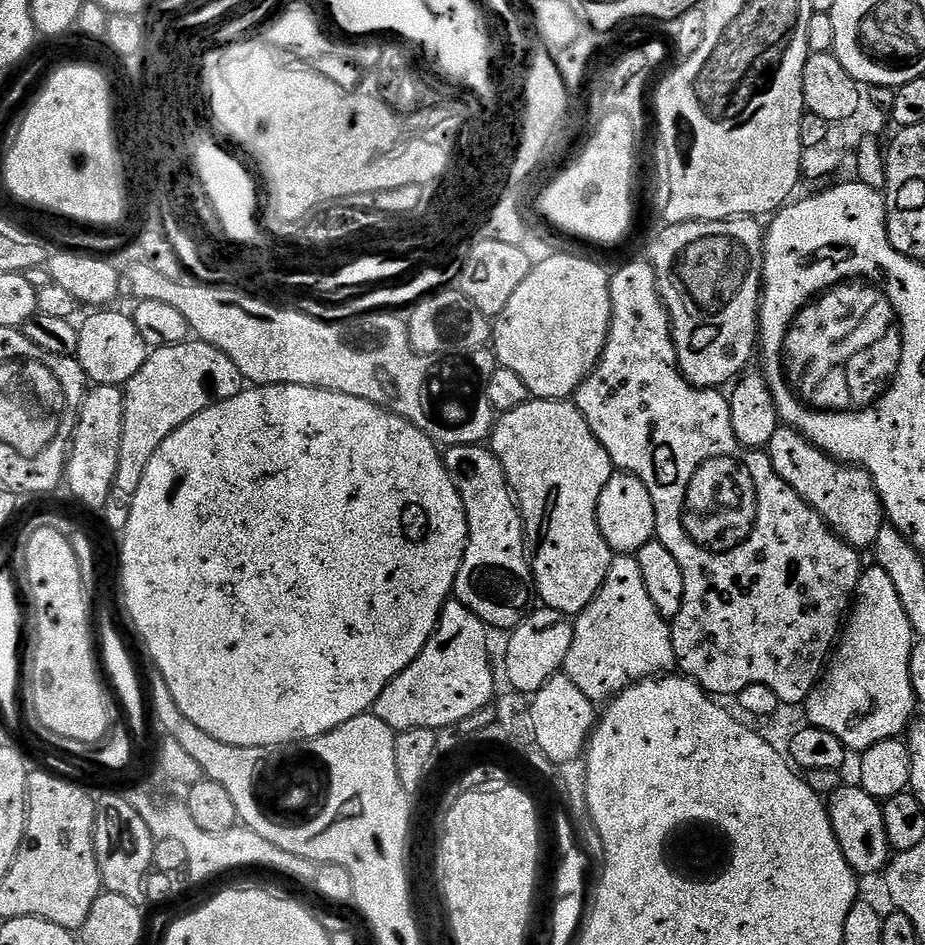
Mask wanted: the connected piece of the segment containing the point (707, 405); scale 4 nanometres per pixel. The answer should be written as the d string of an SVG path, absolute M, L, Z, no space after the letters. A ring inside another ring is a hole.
M647 258L641 260L632 260L629 264L621 266L617 272L611 273L608 289L610 290L610 302L612 303L612 321L608 327L608 341L600 355L600 361L596 364L595 370L580 383L580 387L576 389L574 403L576 409L582 414L582 418L586 418L586 422L590 426L590 430L594 430L594 438L598 438L598 442L602 442L602 446L606 450L606 454L610 454L612 459L613 469L629 472L634 474L642 482L642 486L646 486L646 490L650 490L650 499L654 502L654 514L656 515L656 534L655 539L662 542L662 546L666 546L666 550L670 550L670 554L674 554L674 559L678 562L678 567L682 570L682 578L684 579L684 601L682 602L682 610L678 610L676 619L671 621L672 625L672 641L674 642L674 654L676 655L675 667L679 669L683 675L691 678L698 686L702 686L705 692L716 698L735 697L737 692L746 690L746 686L770 686L770 690L774 690L774 694L778 694L781 705L796 704L803 705L808 696L816 687L825 667L826 661L829 659L830 653L833 651L834 645L837 643L838 637L842 631L842 625L845 623L846 617L850 612L850 605L856 595L856 587L860 581L862 571L862 563L860 564L861 553L853 548L851 544L846 543L842 537L836 535L829 528L823 516L813 510L807 502L790 486L786 486L786 482L782 482L782 478L778 478L778 474L774 470L774 466L770 462L767 451L757 450L754 448L744 448L738 442L738 438L734 434L734 426L730 422L730 406L728 405L728 396L723 391L714 388L695 388L689 380L684 377L684 373L680 370L680 365L676 362L676 347L672 341L672 324L668 320L668 311L664 308L664 303L660 297L660 291L656 288L656 275L654 274L654 266L652 261Z

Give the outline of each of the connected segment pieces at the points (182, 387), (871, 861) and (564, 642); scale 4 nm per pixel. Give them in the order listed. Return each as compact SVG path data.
M189 338L183 344L166 344L163 348L149 351L148 361L123 385L124 417L122 418L122 446L118 450L118 470L102 510L104 524L110 531L122 534L126 522L130 522L130 506L134 494L138 494L138 482L154 450L178 430L194 414L202 414L211 404L234 398L245 387L238 366L222 350L210 346L205 340Z
M842 786L837 792L827 797L828 817L834 826L834 838L842 846L846 862L861 877L883 873L887 869L894 850L886 838L886 824L881 801L875 800L866 790L859 786Z
M540 606L529 611L524 621L511 629L509 636L512 637L504 652L504 672L512 683L511 691L516 694L535 694L563 669L566 654L570 654L570 642L574 642L574 624L558 610Z

